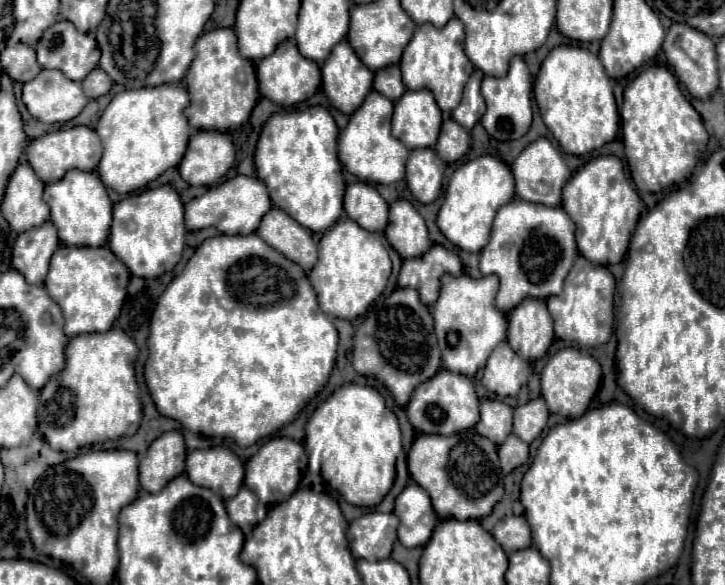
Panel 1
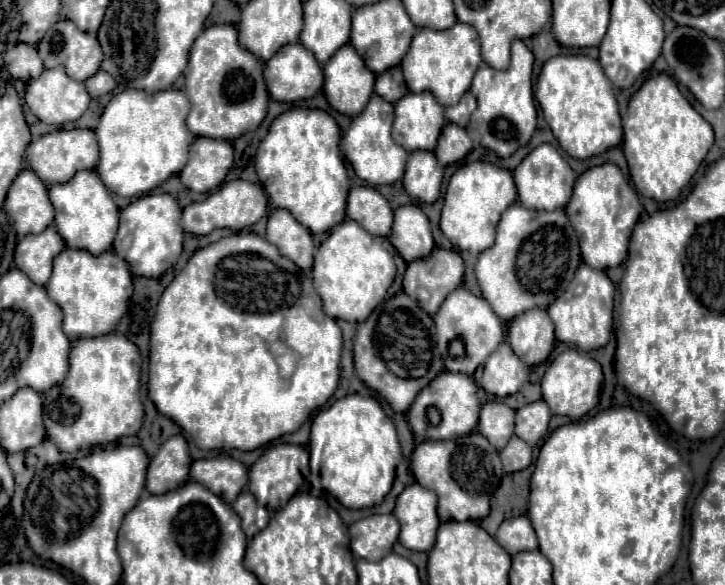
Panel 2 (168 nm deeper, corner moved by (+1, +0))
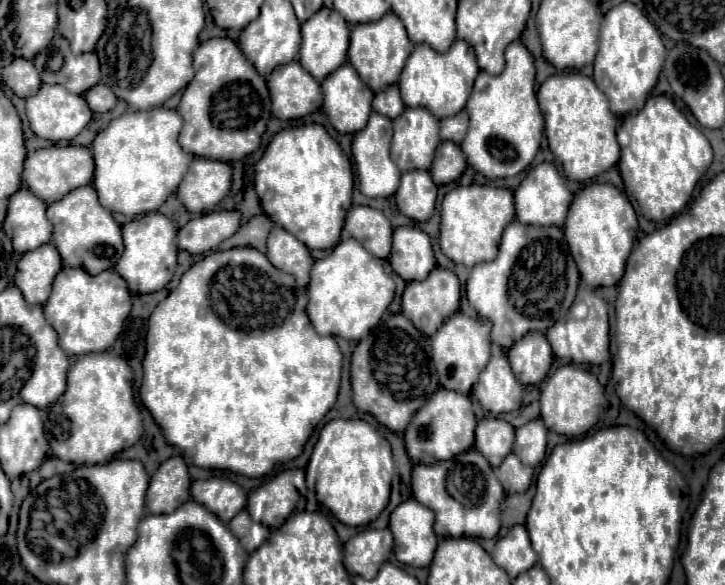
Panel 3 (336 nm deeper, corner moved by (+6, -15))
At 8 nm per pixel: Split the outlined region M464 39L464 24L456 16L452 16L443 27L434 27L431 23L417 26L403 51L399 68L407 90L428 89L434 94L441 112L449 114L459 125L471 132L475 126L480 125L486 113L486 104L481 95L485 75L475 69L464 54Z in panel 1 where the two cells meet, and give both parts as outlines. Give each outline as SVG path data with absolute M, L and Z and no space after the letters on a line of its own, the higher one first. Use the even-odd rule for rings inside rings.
M452 16L443 27L424 23L417 26L399 62L407 90L428 89L434 94L434 99L444 114L450 114L459 105L466 82L475 71L474 65L464 54L464 39L464 24L456 16Z
M475 69L466 82L461 101L449 116L455 119L459 125L471 132L475 126L480 125L481 119L486 113L486 104L481 95L481 84L485 75L479 69Z

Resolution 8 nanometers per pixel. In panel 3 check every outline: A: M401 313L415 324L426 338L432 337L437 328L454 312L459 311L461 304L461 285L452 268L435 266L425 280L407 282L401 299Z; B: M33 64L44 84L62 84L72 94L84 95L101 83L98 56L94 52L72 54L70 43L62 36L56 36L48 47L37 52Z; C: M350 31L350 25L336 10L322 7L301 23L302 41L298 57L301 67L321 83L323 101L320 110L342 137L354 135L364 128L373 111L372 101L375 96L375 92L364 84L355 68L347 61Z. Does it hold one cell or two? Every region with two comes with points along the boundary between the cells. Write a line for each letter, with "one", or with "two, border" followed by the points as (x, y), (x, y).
A: one
B: one
C: two, border (346, 61), (332, 70), (320, 82)

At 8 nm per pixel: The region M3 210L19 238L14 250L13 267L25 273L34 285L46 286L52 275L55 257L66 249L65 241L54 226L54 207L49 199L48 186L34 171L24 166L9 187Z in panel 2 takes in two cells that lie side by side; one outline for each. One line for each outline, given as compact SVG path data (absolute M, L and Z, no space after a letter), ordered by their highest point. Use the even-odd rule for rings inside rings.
M26 166L10 185L3 210L19 239L26 235L41 233L42 230L54 224L54 207L49 199L48 186L45 186L41 178Z
M51 224L41 233L26 235L16 242L13 267L25 273L34 285L44 287L52 275L53 261L63 249L66 243Z

